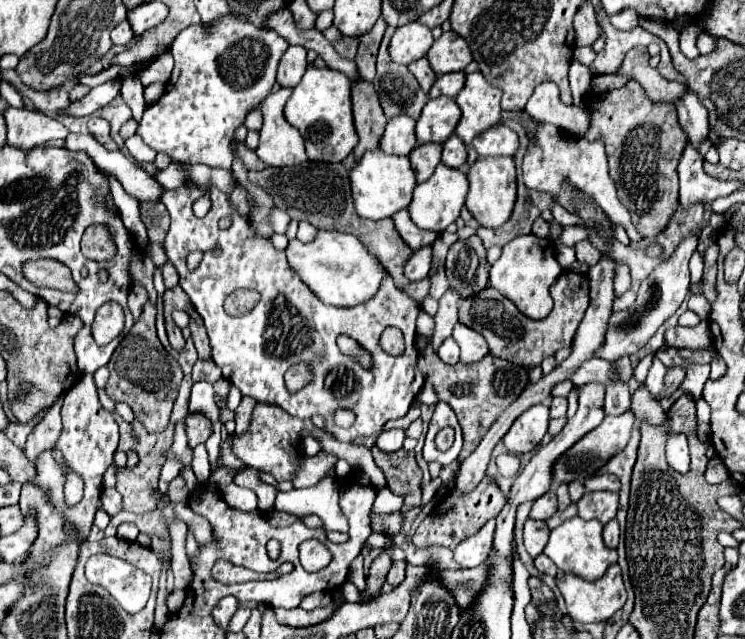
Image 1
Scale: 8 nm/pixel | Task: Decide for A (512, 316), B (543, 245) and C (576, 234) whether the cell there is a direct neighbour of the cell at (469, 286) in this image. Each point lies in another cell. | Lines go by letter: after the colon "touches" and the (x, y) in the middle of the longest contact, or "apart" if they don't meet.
A: touches (476, 292)
B: touches (488, 276)
C: apart

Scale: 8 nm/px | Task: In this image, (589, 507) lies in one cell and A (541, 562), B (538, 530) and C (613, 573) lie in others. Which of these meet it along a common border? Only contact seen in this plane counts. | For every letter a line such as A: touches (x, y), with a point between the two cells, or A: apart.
A: apart
B: apart
C: apart

